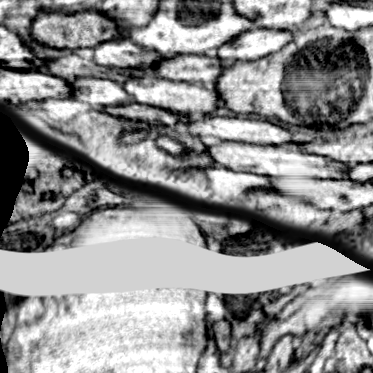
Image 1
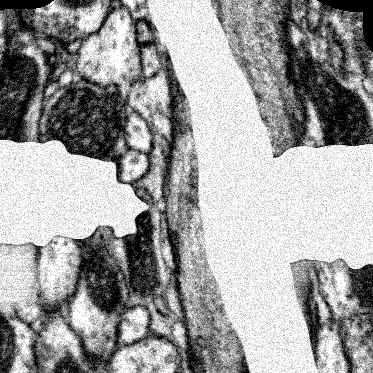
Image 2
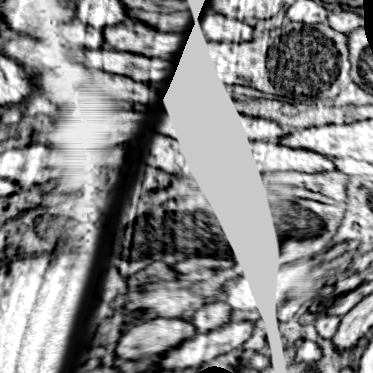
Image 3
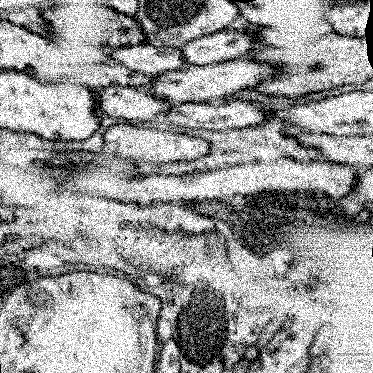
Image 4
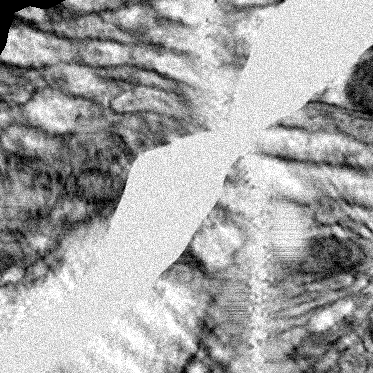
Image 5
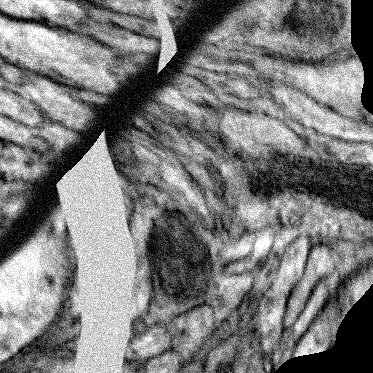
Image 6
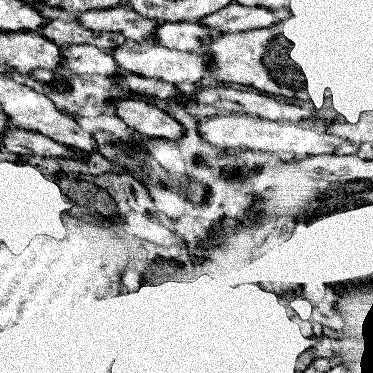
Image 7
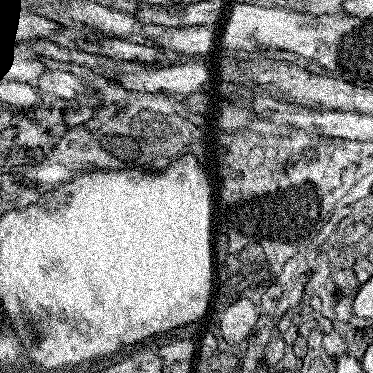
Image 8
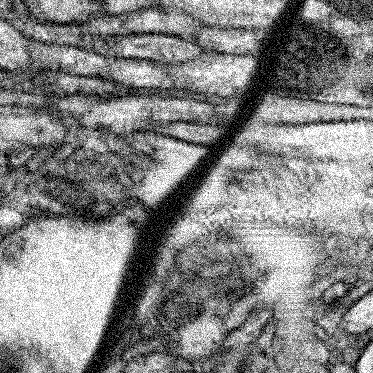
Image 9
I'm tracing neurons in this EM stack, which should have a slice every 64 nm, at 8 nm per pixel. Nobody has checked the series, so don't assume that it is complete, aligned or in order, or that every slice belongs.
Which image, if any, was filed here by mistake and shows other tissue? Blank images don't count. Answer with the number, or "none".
2

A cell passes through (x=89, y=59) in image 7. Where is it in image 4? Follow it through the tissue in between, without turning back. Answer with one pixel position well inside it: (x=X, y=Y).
(x=135, y=105)

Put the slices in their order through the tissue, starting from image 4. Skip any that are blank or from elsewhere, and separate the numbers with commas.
4, 6, 7, 1, 5, 3, 9, 8

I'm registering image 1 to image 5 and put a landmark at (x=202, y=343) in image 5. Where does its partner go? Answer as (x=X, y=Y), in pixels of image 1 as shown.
(x=212, y=336)

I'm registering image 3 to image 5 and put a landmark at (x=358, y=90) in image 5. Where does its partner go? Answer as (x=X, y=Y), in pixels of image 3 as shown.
(x=278, y=74)

